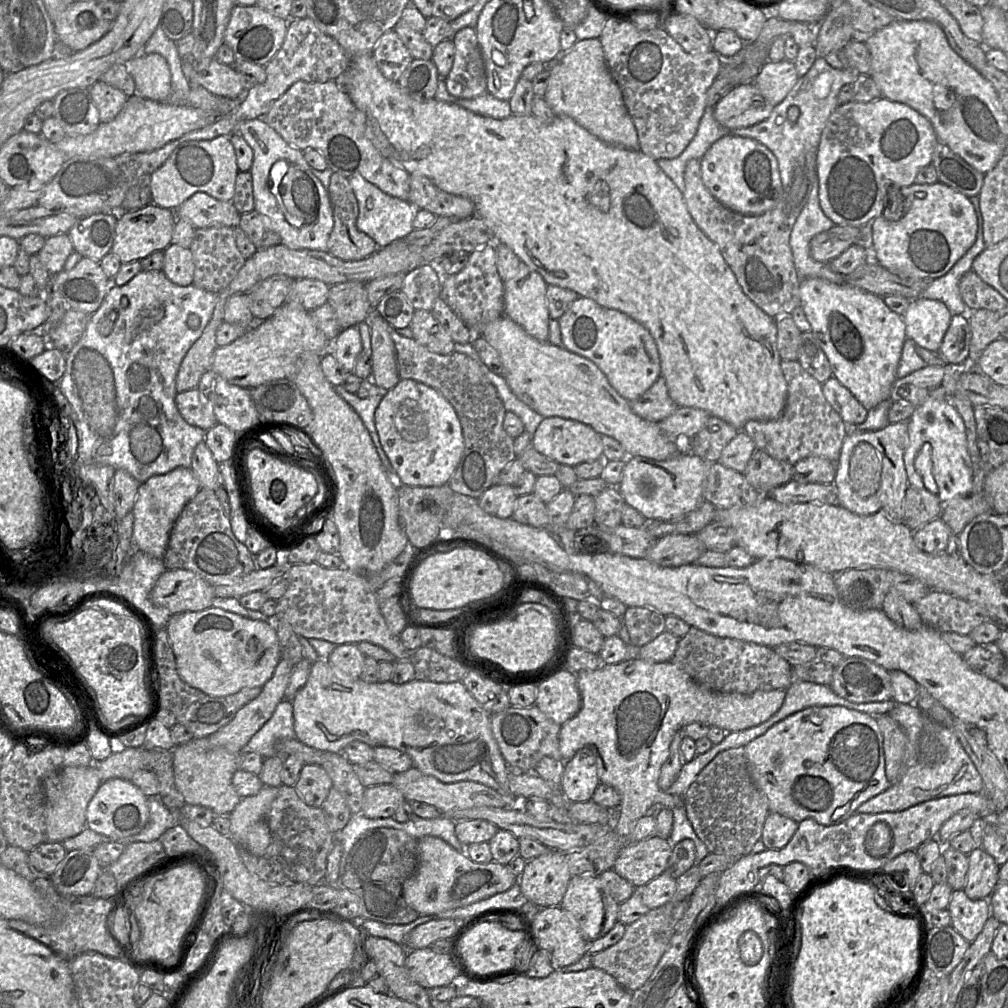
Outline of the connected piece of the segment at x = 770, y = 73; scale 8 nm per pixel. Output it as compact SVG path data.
M785 59L780 62L765 62L753 82L772 106L775 106L795 86L798 78L794 63Z

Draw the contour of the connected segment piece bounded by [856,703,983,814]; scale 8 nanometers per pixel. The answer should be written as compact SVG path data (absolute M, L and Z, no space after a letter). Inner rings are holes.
M896 703L888 714L903 728L907 736L904 774L885 791L863 802L856 813L897 812L933 799L983 792L981 775L950 729L932 720L915 704Z

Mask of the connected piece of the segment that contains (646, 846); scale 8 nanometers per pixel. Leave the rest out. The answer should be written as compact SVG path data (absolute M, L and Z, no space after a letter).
M653 835L625 846L614 863L614 871L635 888L642 888L667 867L673 845Z

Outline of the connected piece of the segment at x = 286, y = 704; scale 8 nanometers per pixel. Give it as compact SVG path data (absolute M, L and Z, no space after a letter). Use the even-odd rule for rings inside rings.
M282 700L271 718L252 736L244 752L255 752L264 759L277 755L276 743L284 739L297 739L294 731L291 701Z

